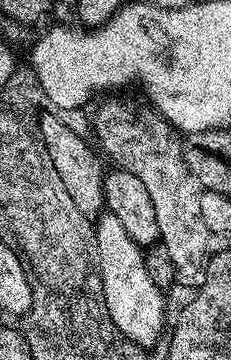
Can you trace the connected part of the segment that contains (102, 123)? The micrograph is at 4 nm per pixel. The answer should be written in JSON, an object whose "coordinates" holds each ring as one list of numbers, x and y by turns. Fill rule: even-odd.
{"coordinates":[[118,97,107,99,110,100,94,115,97,146,103,152,106,150,117,166,128,173,136,173,136,177,140,177,140,182,147,187,152,206,156,209,156,225,160,225,158,237,161,245,168,249,175,266,177,286,196,289,206,273,206,246,212,242,212,236,204,225,204,217,200,217,200,188,182,156,179,132,149,105,121,103]]}

